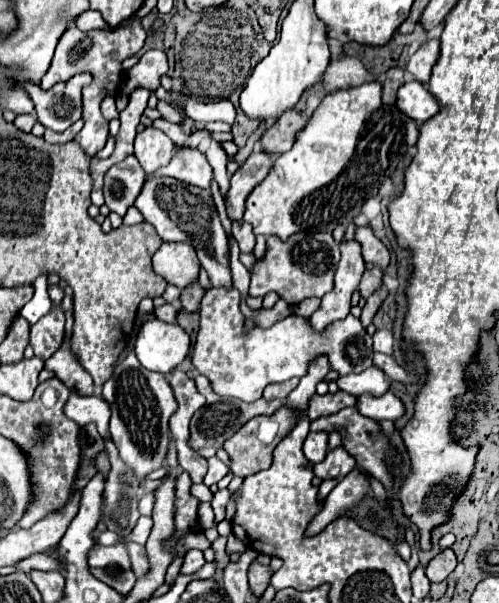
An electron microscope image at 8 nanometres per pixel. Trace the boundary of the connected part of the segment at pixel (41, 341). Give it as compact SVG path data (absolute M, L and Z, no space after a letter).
M52 284L48 286L48 294L52 300L52 310L31 326L29 338L34 355L44 360L48 360L62 346L62 338L64 338L64 312L60 308L64 290Z

